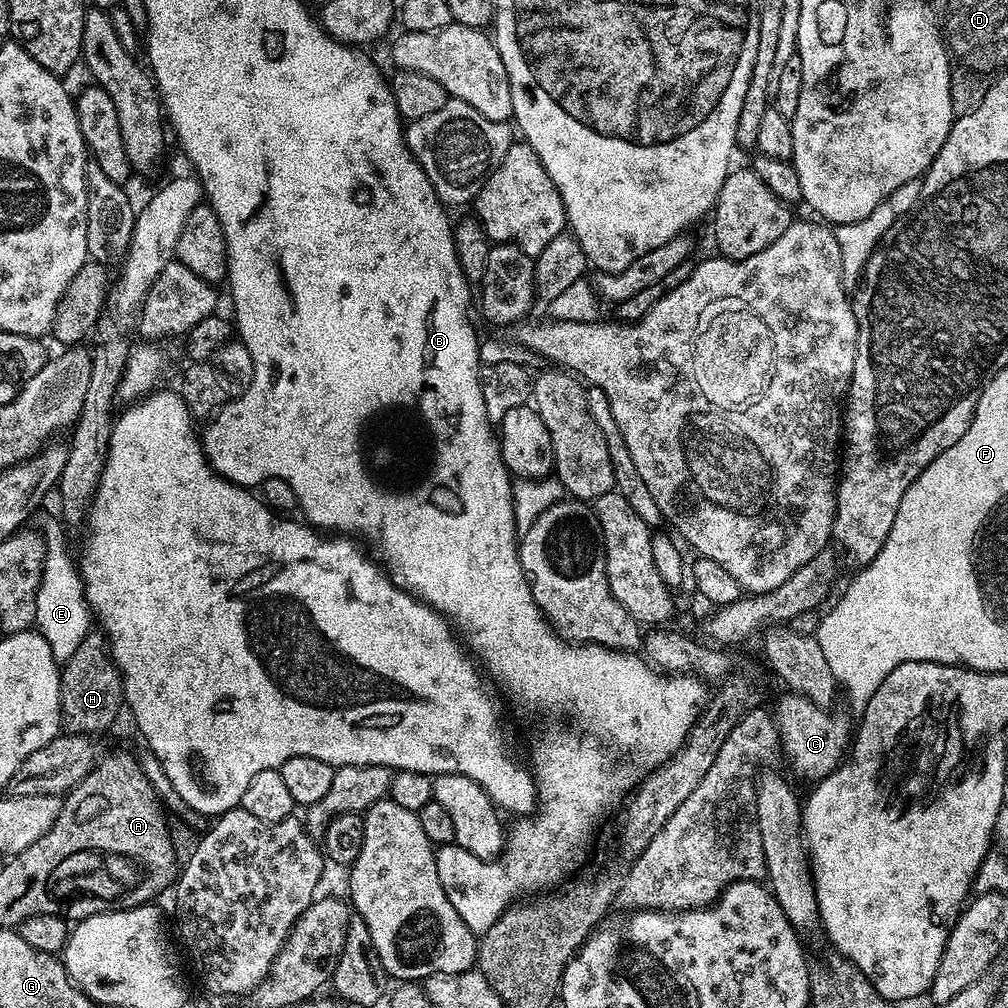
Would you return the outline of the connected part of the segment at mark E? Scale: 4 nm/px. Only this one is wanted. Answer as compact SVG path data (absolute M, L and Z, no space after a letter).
M52 544L46 550L42 582L38 586L38 610L36 611L35 631L40 633L46 642L50 642L50 654L54 654L57 662L63 662L78 650L93 627L94 617L84 597L84 582L80 579L77 565L66 549L60 544Z

